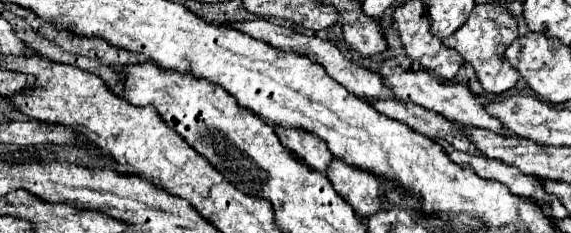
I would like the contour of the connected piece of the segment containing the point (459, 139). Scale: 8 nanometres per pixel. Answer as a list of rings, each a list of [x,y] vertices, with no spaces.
[[[368,99],[368,103],[382,115],[406,123],[420,135],[432,139],[434,137],[446,139],[454,149],[478,155],[478,149],[472,143],[468,143],[468,137],[458,129],[458,125],[444,119],[442,115],[436,115],[434,111],[428,111],[416,103],[406,103],[400,99]]]

